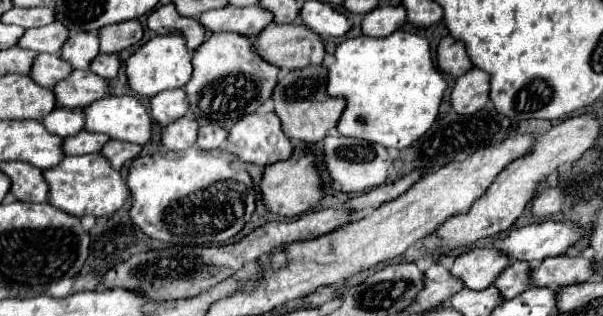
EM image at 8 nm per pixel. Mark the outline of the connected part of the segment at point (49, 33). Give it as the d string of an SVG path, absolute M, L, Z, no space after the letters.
M51 23L45 27L27 29L19 45L35 53L59 53L67 37L69 37L69 29L63 23Z

